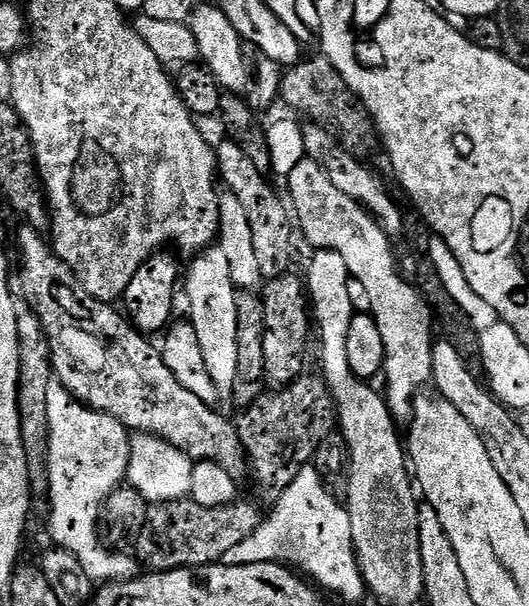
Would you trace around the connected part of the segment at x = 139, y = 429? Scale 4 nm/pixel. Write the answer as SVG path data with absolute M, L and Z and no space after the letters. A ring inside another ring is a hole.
M21 225L17 231L17 251L21 254L21 291L20 294L29 303L34 313L38 315L39 321L42 322L42 328L45 330L46 339L50 345L50 353L52 355L52 374L55 376L56 382L62 387L68 389L69 394L83 403L87 407L92 407L94 411L101 411L105 415L110 415L118 419L126 429L133 433L144 433L147 435L157 435L161 439L166 439L171 445L175 445L185 455L194 461L213 460L222 466L223 469L230 474L233 480L241 481L244 475L247 475L247 456L245 448L241 446L241 438L237 432L236 426L232 422L229 423L214 409L210 404L199 401L199 397L195 397L195 393L190 393L188 389L183 389L183 385L179 385L179 381L175 381L175 373L171 373L171 369L167 369L167 365L163 361L160 350L156 346L152 347L150 340L142 335L140 331L133 328L133 324L120 310L116 311L116 306L108 303L100 303L95 297L91 297L81 287L81 283L75 277L75 273L55 254L52 246L47 242L46 236L40 231L28 225Z

